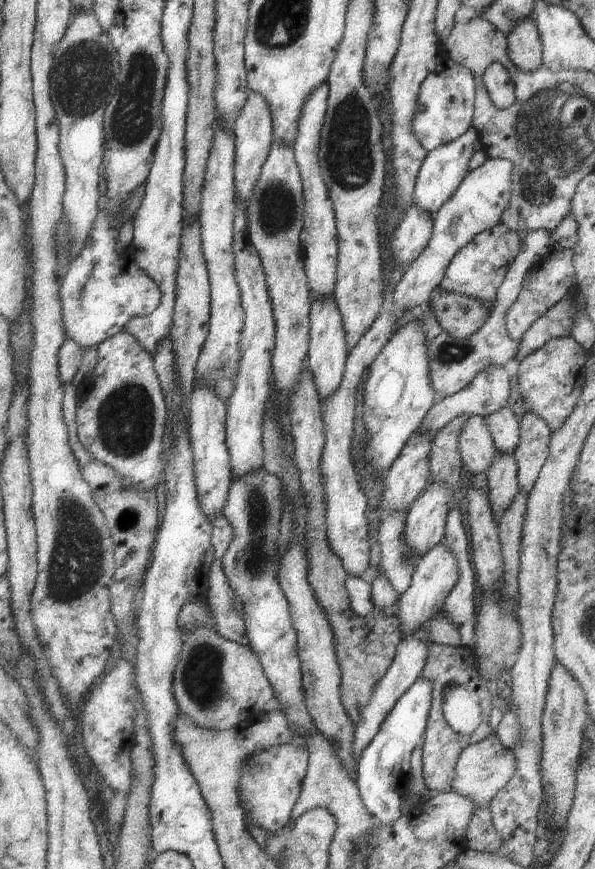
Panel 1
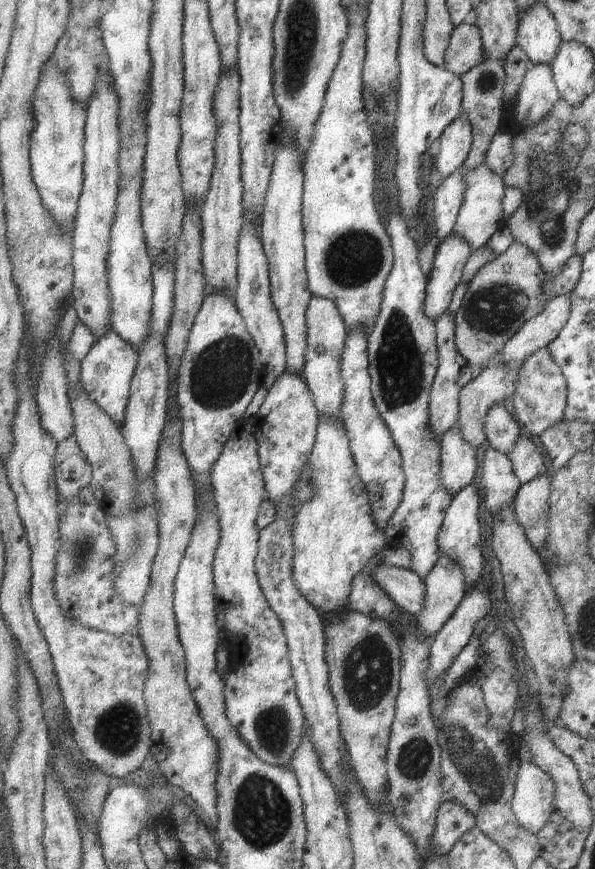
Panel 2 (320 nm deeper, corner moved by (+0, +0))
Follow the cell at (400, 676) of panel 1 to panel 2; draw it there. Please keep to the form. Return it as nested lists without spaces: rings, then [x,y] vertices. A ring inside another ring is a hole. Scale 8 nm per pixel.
[[[445,555],[424,581],[428,597],[424,611],[415,618],[423,638],[436,635],[445,626],[468,591],[461,565]]]

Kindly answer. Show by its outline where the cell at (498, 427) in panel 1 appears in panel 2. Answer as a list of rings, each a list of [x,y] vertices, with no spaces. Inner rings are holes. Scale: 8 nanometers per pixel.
[[[521,437],[509,458],[513,461],[514,471],[522,485],[529,484],[536,477],[547,474],[543,454],[537,450],[537,446],[529,438]]]

